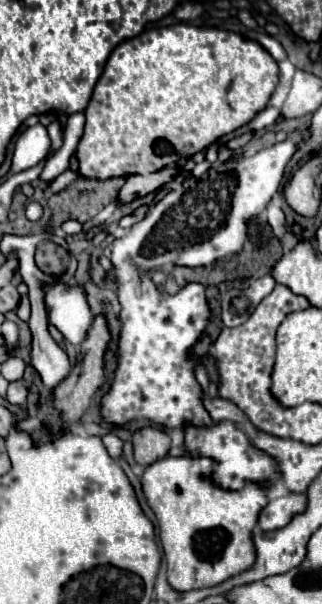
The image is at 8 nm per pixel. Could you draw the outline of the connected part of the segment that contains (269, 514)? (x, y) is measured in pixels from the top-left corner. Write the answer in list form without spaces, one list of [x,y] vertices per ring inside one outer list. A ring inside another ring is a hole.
[[[290,493],[286,497],[268,501],[268,505],[258,515],[258,527],[262,531],[280,529],[282,525],[286,525],[286,521],[290,521],[290,517],[294,517],[294,513],[302,513],[304,507],[306,507],[304,493]]]

